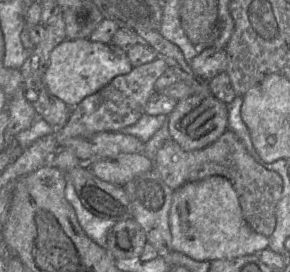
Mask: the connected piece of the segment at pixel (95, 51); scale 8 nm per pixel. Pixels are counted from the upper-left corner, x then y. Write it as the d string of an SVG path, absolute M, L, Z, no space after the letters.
M88 38L66 39L51 52L44 84L53 96L72 110L85 97L102 89L116 76L130 73L132 69L127 53L119 47L110 43L92 42Z

